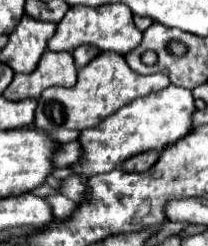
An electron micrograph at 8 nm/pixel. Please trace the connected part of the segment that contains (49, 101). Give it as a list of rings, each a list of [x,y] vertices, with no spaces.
[[[99,52],[85,68],[79,70],[77,84],[71,88],[47,88],[41,98],[37,100],[37,110],[35,110],[35,124],[41,130],[59,130],[59,128],[69,128],[69,130],[85,130],[91,126],[97,126],[103,122],[107,116],[115,114],[119,108],[125,104],[133,102],[135,98],[147,96],[149,92],[163,90],[171,84],[167,74],[149,74],[141,76],[135,74],[125,58],[121,54],[107,54]]]

